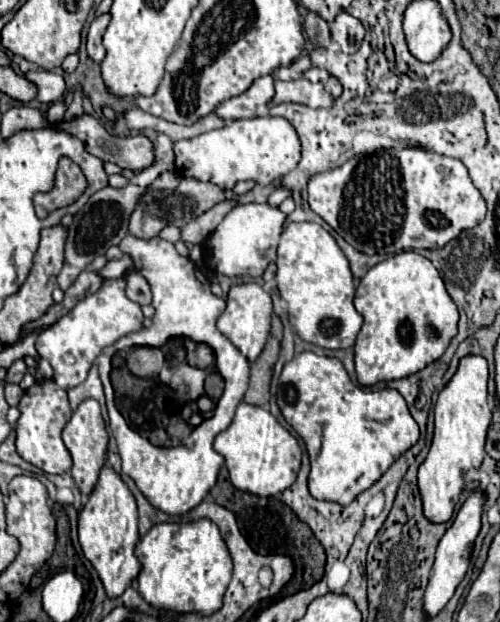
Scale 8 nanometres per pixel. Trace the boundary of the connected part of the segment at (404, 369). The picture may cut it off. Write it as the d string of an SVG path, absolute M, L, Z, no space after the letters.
M401 252L375 264L355 294L355 308L365 318L355 342L355 370L363 386L399 380L443 356L457 334L459 312L437 268L417 252Z

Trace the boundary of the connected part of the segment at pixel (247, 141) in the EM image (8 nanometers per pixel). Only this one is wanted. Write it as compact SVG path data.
M247 118L233 120L219 130L175 142L175 168L187 178L205 180L221 190L233 190L239 180L255 180L269 186L291 172L301 158L301 144L295 128L285 118Z

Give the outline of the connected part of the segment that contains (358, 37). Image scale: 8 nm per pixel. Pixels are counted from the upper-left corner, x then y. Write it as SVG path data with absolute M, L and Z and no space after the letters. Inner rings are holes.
M341 12L341 14L329 24L329 27L331 38L333 38L335 42L339 42L341 50L343 50L345 54L353 54L353 52L359 50L359 46L361 46L361 42L363 42L365 30L363 30L363 24L361 24L357 18L353 18L353 16L347 14L347 12Z

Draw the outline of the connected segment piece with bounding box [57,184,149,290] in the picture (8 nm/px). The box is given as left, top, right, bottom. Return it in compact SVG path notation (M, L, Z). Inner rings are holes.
M129 184L125 188L107 186L107 188L101 188L99 192L95 192L89 198L89 202L83 206L83 210L79 210L75 214L73 224L67 234L67 244L65 244L65 266L57 276L57 284L61 290L67 290L75 282L75 278L85 270L85 266L93 262L93 258L105 254L107 248L111 248L113 244L119 244L127 236L129 216L135 210L139 196L147 190L149 188L139 188L135 184Z

